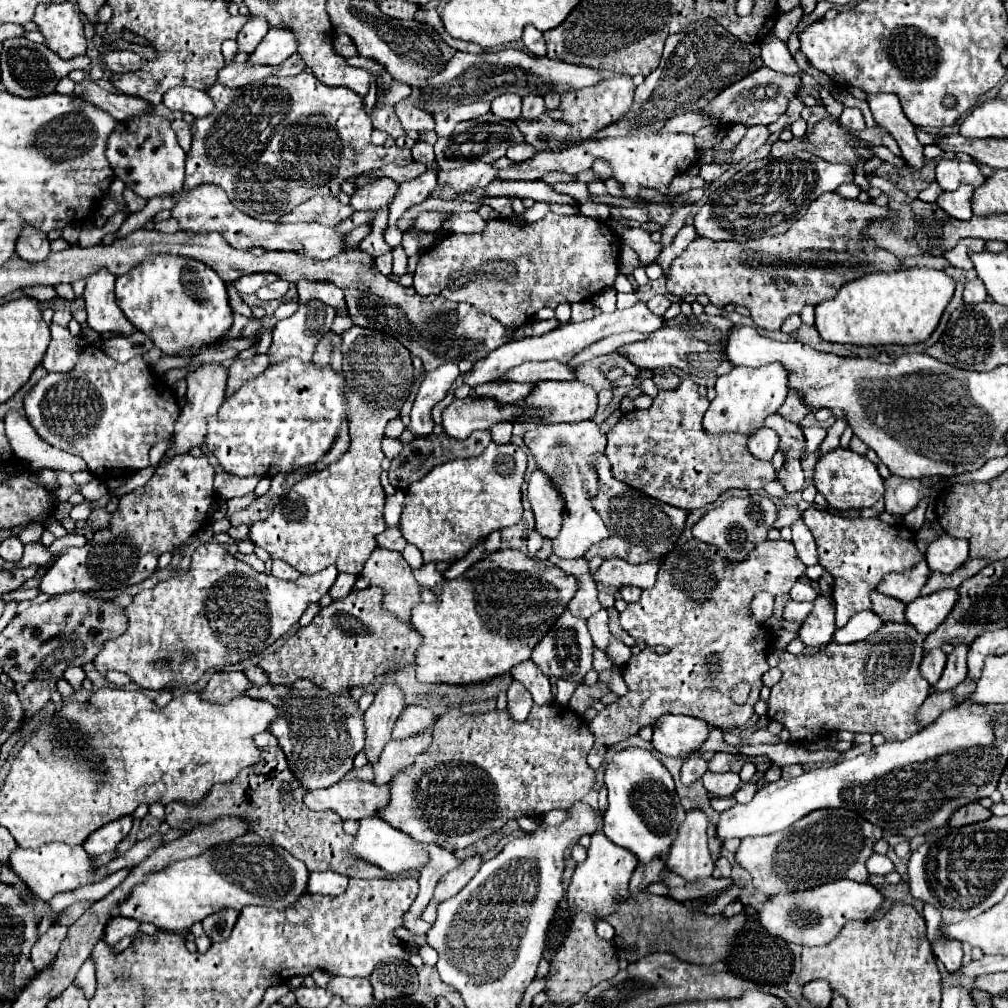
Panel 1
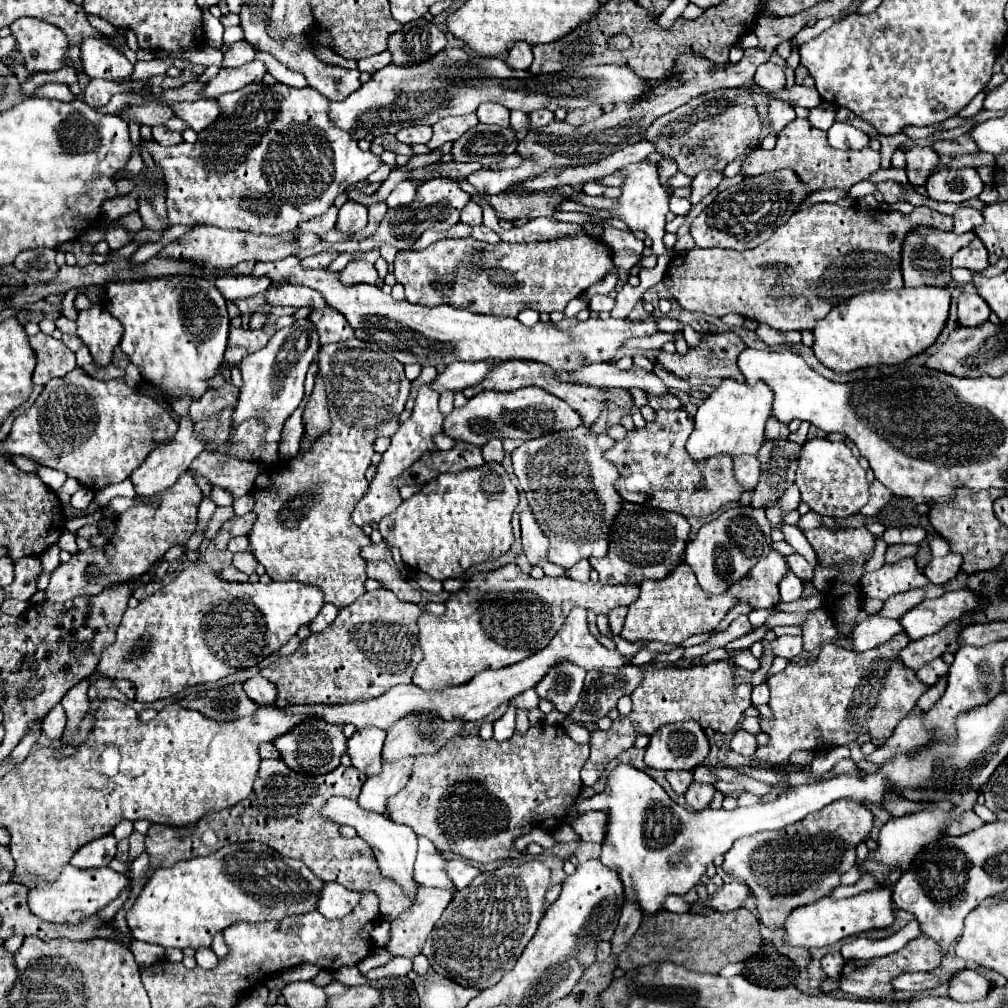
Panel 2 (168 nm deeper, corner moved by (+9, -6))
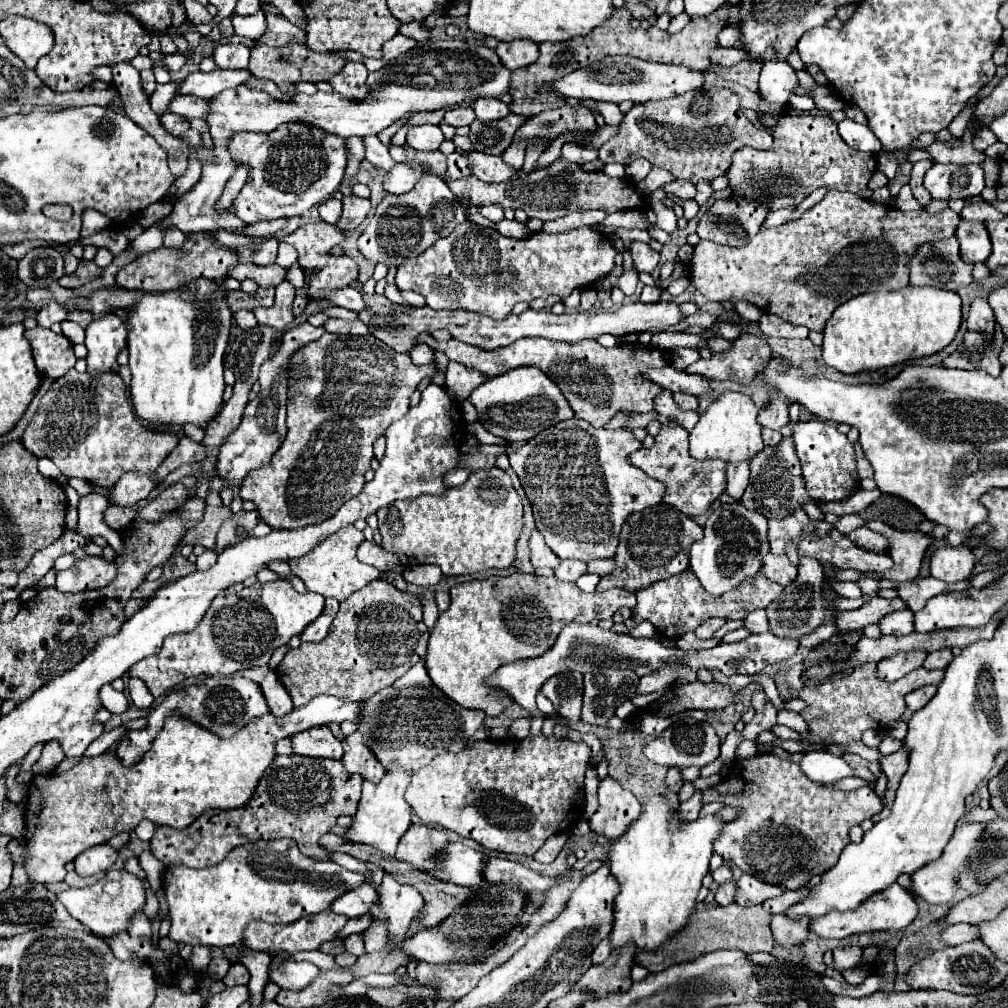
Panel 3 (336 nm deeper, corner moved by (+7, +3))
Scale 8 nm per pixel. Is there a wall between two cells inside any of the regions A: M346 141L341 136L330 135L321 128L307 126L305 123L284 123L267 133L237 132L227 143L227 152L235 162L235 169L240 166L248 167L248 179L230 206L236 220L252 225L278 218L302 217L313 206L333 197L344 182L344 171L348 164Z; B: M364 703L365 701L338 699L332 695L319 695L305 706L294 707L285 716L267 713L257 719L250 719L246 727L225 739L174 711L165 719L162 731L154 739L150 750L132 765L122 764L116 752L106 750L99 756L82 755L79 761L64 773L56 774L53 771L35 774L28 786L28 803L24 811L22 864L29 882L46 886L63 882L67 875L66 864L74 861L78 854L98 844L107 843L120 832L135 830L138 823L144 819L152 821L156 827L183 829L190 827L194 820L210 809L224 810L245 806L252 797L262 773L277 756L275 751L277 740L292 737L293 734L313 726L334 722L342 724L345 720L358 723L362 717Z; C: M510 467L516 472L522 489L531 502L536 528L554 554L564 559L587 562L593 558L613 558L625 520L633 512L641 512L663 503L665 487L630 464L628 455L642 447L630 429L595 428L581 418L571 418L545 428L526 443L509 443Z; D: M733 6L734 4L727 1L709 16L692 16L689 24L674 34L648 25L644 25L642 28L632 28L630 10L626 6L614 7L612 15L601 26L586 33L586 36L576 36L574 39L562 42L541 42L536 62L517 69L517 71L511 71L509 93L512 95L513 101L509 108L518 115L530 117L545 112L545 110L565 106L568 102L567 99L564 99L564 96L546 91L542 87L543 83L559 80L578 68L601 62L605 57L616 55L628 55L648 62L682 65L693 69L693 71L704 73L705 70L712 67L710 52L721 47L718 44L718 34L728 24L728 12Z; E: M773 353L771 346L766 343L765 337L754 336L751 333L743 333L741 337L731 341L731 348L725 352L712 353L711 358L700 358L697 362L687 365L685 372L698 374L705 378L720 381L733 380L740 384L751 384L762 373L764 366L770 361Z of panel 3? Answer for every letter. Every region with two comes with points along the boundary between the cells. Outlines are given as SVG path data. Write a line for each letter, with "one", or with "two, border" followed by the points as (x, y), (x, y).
A: one
B: one
C: one
D: one
E: one

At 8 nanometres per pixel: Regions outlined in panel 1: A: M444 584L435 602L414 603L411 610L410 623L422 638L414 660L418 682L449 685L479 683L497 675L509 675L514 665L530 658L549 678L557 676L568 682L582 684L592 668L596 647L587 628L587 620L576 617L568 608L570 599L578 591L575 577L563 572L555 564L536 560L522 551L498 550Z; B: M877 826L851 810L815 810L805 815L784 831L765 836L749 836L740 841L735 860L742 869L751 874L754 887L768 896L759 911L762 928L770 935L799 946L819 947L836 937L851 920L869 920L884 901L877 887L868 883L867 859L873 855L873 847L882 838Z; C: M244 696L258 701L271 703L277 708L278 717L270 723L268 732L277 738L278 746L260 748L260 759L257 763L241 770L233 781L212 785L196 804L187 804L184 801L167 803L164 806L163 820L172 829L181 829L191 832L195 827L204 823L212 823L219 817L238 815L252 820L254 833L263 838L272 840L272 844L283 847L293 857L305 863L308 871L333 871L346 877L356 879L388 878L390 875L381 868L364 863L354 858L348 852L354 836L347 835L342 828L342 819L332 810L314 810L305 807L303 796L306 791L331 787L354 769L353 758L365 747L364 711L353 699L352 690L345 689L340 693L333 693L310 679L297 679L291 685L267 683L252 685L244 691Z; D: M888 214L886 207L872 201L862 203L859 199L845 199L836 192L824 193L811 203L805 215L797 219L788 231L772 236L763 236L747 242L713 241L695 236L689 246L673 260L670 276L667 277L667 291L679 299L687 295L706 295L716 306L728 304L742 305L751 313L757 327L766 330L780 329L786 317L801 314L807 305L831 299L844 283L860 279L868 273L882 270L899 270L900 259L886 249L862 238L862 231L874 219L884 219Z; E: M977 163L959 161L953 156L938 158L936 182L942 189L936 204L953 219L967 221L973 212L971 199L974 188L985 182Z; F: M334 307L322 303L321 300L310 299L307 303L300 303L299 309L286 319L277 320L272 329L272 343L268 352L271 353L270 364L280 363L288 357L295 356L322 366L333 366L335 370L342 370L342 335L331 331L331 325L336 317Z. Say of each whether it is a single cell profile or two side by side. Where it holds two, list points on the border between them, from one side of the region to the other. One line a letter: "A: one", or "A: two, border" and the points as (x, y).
A: two, border (567, 608), (556, 618), (549, 629), (534, 645), (531, 649), (530, 657)
B: two, border (867, 882), (863, 883), (848, 878), (838, 878), (801, 890), (777, 891), (768, 896)
C: two, border (278, 746), (284, 754), (288, 769), (307, 790)
D: one
E: two, border (974, 187), (968, 184), (961, 184), (952, 190), (942, 191)
F: two, border (330, 330), (315, 345), (312, 359)

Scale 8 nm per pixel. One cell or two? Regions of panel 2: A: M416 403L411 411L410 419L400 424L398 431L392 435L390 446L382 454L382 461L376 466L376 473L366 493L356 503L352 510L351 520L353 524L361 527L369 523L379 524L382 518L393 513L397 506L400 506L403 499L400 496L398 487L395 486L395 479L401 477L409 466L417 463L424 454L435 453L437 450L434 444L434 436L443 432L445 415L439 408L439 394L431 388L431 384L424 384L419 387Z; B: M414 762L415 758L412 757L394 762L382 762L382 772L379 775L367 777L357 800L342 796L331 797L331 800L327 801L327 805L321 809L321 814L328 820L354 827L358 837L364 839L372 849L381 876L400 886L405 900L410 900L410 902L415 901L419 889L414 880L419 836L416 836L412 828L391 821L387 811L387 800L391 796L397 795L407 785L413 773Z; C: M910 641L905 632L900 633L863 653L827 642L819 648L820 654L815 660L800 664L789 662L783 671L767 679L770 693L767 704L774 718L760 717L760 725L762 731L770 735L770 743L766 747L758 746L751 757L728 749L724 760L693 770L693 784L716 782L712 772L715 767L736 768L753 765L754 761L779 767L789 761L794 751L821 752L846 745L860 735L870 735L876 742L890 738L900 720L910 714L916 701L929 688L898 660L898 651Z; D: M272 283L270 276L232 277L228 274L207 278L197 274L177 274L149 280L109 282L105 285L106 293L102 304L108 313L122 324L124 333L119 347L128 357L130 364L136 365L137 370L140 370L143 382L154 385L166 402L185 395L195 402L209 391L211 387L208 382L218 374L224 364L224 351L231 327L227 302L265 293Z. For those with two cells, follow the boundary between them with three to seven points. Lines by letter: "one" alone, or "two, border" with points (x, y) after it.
A: one
B: two, border (357, 800), (356, 802), (361, 808), (387, 816)
C: one
D: two, border (214, 277), (216, 288), (227, 301)

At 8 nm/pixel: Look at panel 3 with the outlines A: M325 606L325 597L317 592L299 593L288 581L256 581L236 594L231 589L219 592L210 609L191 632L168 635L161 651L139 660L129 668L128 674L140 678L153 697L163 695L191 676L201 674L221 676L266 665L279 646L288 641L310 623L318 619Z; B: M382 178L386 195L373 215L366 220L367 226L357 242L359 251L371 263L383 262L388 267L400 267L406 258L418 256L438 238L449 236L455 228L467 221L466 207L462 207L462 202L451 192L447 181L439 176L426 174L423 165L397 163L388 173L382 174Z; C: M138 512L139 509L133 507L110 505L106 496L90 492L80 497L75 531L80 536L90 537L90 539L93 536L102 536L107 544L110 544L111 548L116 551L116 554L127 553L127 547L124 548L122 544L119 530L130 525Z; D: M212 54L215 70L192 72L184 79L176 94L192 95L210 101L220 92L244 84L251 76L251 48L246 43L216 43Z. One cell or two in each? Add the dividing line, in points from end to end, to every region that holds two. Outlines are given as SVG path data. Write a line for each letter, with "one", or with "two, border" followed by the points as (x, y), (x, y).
A: one
B: two, border (425, 173), (404, 193), (386, 194)
C: two, border (110, 505), (103, 512), (102, 517), (110, 527), (118, 531)
D: two, border (215, 67), (232, 68), (248, 69)

